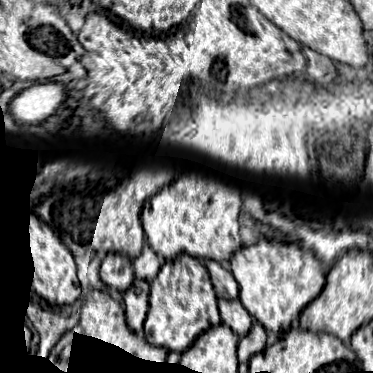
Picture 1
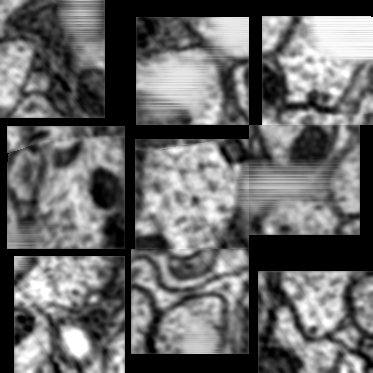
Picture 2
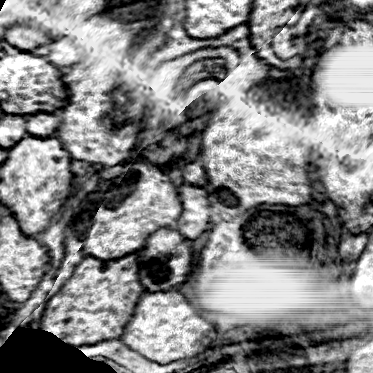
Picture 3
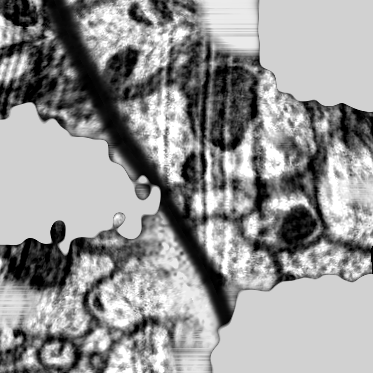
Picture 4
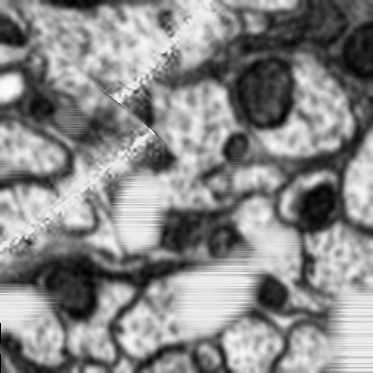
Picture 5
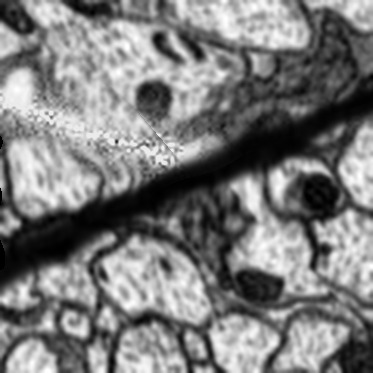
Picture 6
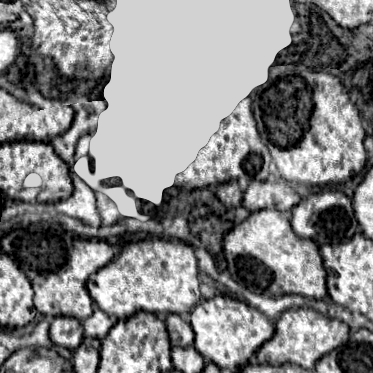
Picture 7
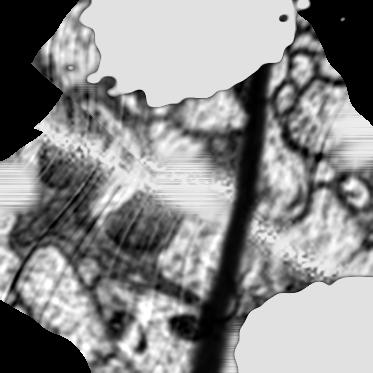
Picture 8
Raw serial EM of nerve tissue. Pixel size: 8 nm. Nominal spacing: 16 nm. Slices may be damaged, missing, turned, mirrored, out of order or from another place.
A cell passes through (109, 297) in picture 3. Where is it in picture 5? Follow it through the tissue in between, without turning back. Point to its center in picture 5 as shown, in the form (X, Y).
(337, 263)

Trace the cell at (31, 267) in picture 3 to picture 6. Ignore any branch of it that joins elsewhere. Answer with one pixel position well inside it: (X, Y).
(309, 343)

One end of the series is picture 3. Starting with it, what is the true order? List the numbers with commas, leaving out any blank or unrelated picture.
3, 8, 4, 6, 2, 5, 7, 1

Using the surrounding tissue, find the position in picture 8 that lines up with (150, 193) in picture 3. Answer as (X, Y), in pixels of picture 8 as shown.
(226, 109)

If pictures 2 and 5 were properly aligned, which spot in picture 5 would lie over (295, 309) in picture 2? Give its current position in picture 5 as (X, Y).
(134, 303)

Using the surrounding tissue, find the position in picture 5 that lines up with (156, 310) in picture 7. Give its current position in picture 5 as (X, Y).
(183, 343)

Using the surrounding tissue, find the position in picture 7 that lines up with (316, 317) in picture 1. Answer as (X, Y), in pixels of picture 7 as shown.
(274, 352)

